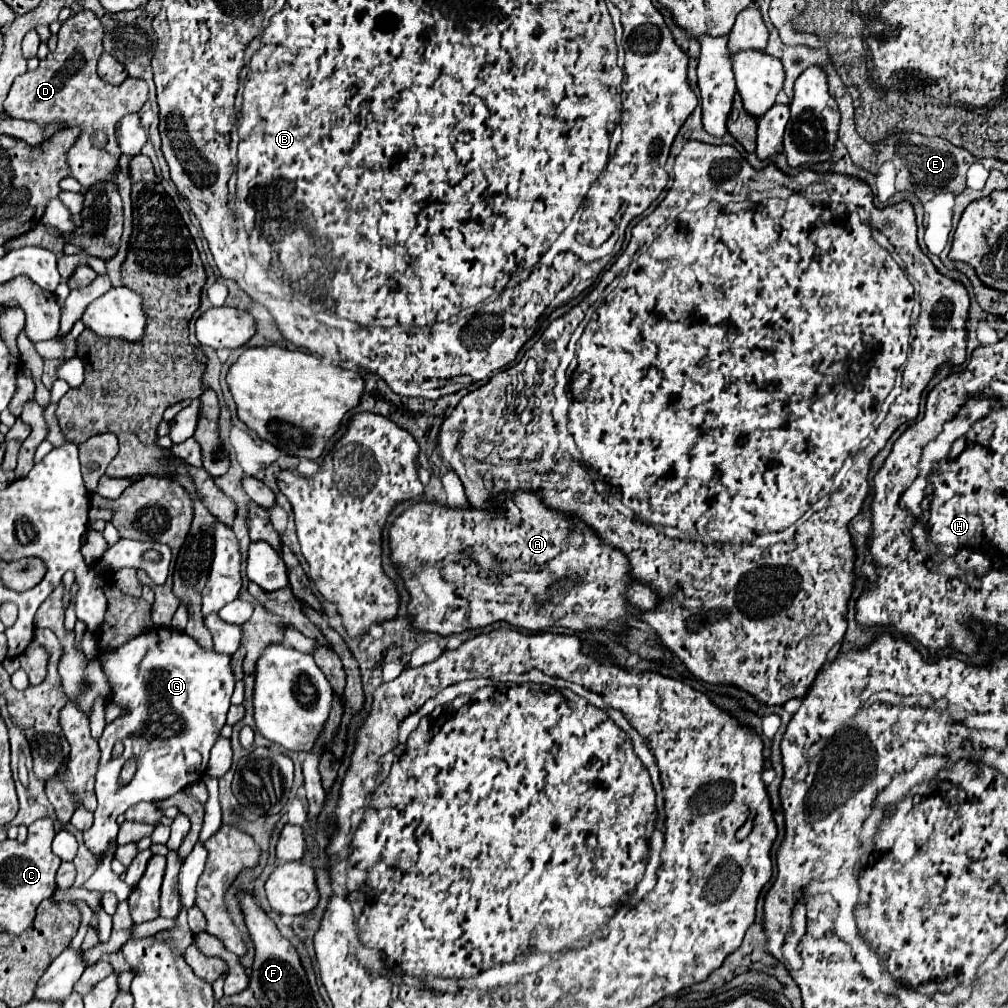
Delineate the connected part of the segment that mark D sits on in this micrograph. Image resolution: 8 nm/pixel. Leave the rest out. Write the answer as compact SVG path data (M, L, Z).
M79 11L59 29L59 43L35 71L19 75L5 99L5 111L15 119L27 119L41 127L61 123L81 127L81 135L67 151L67 165L83 189L111 177L119 147L115 141L115 125L123 115L137 113L147 101L147 83L127 77L121 85L111 85L97 75L97 61L103 55L103 27L91 11Z

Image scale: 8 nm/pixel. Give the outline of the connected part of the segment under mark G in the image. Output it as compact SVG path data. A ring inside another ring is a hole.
M153 627L147 633L141 633L119 647L105 649L99 653L99 663L111 687L109 701L117 703L127 711L125 715L109 723L99 739L101 761L95 775L95 795L99 805L95 811L93 827L83 833L83 841L91 849L91 853L103 857L109 841L117 837L117 817L125 813L127 807L139 801L155 803L167 799L179 793L185 785L203 777L209 761L209 751L215 745L221 727L225 725L235 681L229 667L231 655L205 651L195 643L193 637L171 627ZM117 741L125 745L125 753L119 759L111 759L111 749ZM127 759L137 759L137 771L129 783L119 785L119 773Z

